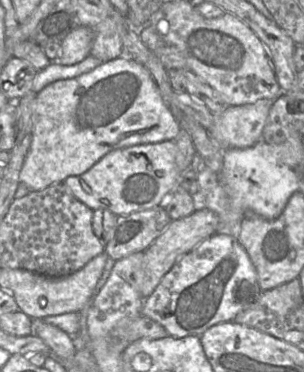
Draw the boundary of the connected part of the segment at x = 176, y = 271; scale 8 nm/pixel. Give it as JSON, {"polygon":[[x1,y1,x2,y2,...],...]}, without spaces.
{"polygon":[[216,233,177,260,155,290,144,299,141,315,162,325,168,335,175,338,201,336,216,324,234,320,240,312,257,301,261,292,256,269,237,238]]}

